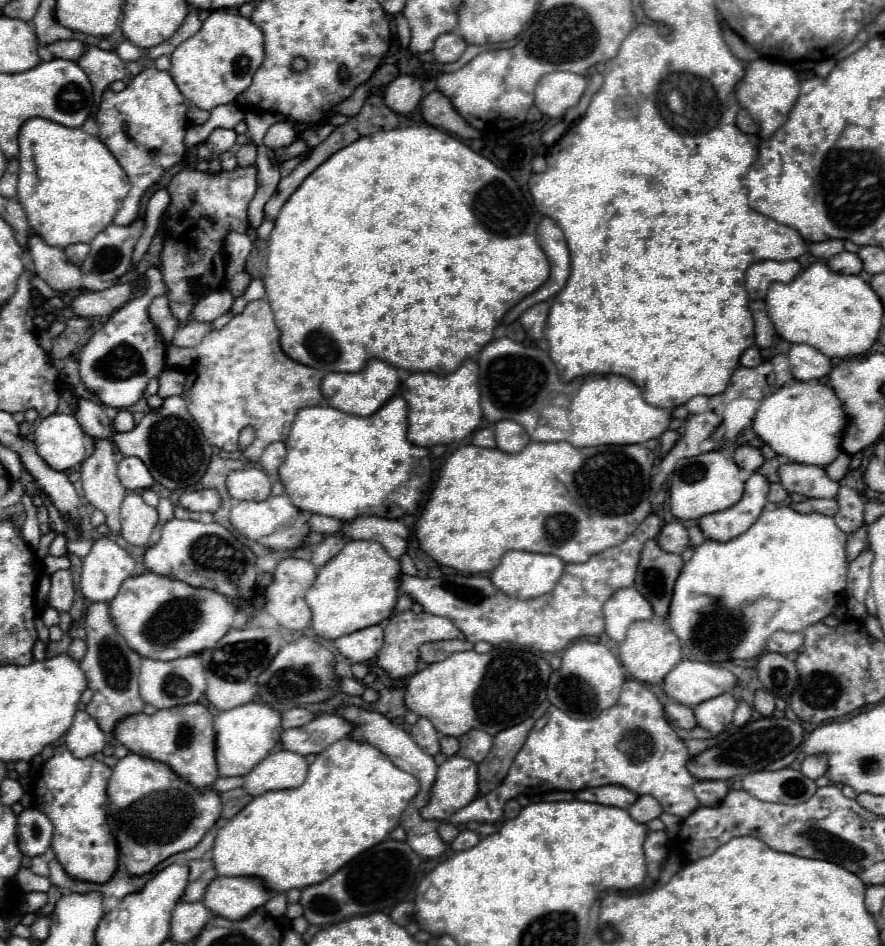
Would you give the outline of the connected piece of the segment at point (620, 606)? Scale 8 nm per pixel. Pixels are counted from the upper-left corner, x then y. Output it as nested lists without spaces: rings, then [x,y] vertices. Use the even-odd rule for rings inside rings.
[[[635,587],[619,589],[603,605],[603,613],[605,613],[605,625],[607,625],[605,633],[609,639],[617,643],[625,639],[625,633],[633,621],[655,617],[655,613],[651,611],[651,603],[647,603],[647,599],[643,599],[643,595],[635,591]]]

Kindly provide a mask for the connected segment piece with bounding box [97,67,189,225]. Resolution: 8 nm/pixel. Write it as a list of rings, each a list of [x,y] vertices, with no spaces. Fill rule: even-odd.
[[[145,67],[133,79],[127,81],[127,87],[123,91],[103,93],[97,111],[97,137],[115,155],[115,159],[119,161],[119,165],[131,181],[131,191],[125,197],[121,211],[113,219],[115,225],[129,225],[137,217],[141,195],[151,185],[155,185],[169,167],[181,163],[183,159],[189,101],[183,95],[175,95],[175,89],[177,85],[173,83],[169,71]]]

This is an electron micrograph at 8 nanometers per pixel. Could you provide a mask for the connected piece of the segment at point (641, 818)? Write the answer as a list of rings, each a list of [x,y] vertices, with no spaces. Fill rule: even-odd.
[[[641,795],[641,797],[637,797],[637,801],[629,807],[629,813],[631,813],[631,817],[633,817],[635,821],[639,821],[639,823],[649,823],[651,819],[657,819],[657,817],[663,813],[663,809],[661,809],[659,801],[653,799],[651,795]]]

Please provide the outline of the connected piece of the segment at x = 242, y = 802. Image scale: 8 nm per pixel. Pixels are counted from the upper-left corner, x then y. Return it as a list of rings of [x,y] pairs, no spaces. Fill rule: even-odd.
[[[243,787],[239,789],[231,789],[221,793],[221,801],[223,801],[223,819],[231,819],[235,813],[239,813],[253,797],[247,795],[247,791]]]

